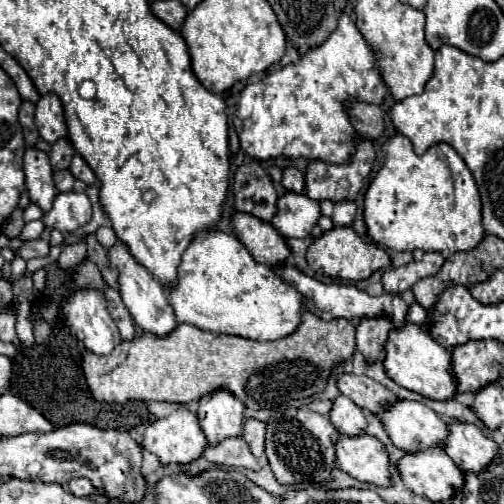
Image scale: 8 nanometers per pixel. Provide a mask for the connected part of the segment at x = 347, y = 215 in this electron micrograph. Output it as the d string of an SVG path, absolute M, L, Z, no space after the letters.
M319 201L321 215L327 215L335 225L351 225L355 217L353 201Z

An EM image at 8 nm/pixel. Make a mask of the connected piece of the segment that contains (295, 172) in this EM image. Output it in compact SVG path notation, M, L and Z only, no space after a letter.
M285 167L283 169L283 185L285 185L285 189L293 189L295 193L303 193L303 187L305 187L303 173L297 167Z

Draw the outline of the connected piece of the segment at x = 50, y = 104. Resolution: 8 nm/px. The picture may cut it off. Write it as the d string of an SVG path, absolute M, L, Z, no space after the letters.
M45 93L35 103L35 125L47 143L53 143L67 135L63 105L55 93Z

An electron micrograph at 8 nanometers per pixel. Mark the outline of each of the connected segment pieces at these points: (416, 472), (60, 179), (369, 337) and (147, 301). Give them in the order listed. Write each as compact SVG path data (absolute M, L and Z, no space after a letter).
M429 447L419 453L405 453L397 461L403 483L417 495L431 501L449 501L453 489L461 485L463 473L453 459L439 447Z
M55 171L53 173L53 181L55 181L55 187L57 187L57 191L73 191L73 183L75 183L75 179L73 179L73 175L71 175L71 171Z
M381 315L381 317L363 317L357 327L357 349L363 353L367 361L375 361L377 355L383 351L385 337L389 335L391 329L391 317Z
M117 241L113 247L109 247L107 249L107 257L109 257L109 267L117 269L117 273L119 273L119 277L117 277L119 295L121 295L125 307L129 309L135 325L139 325L141 329L145 329L149 333L157 333L161 337L165 333L171 333L177 327L177 321L175 321L171 305L167 303L163 285L141 263L137 263L133 259L133 255L129 253L129 247L125 243Z

